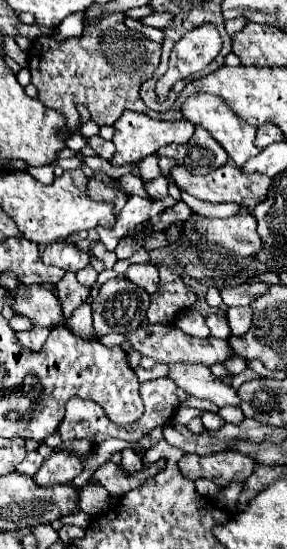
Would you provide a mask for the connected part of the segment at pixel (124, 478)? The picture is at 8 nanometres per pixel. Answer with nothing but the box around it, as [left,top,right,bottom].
[90,460,166,496]

